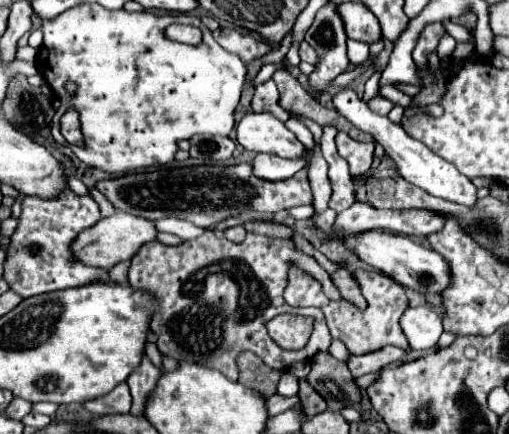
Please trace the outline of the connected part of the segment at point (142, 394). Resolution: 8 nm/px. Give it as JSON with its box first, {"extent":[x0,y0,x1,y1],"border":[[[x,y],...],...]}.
{"extent":[127,355,161,415],"border":[[[143,355],[139,367],[127,379],[127,385],[131,387],[131,395],[133,395],[133,407],[131,407],[131,413],[133,415],[143,415],[145,401],[147,401],[149,393],[155,389],[159,375],[161,375],[161,369],[157,369],[149,361],[149,357]]]}

